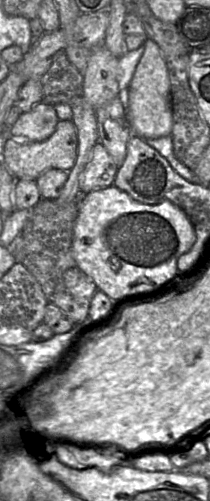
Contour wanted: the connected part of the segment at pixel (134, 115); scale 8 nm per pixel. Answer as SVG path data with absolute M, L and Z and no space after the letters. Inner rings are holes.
M147 38L144 45L144 54L136 67L129 86L127 119L133 135L138 135L142 139L172 136L173 110L167 64L154 40Z

